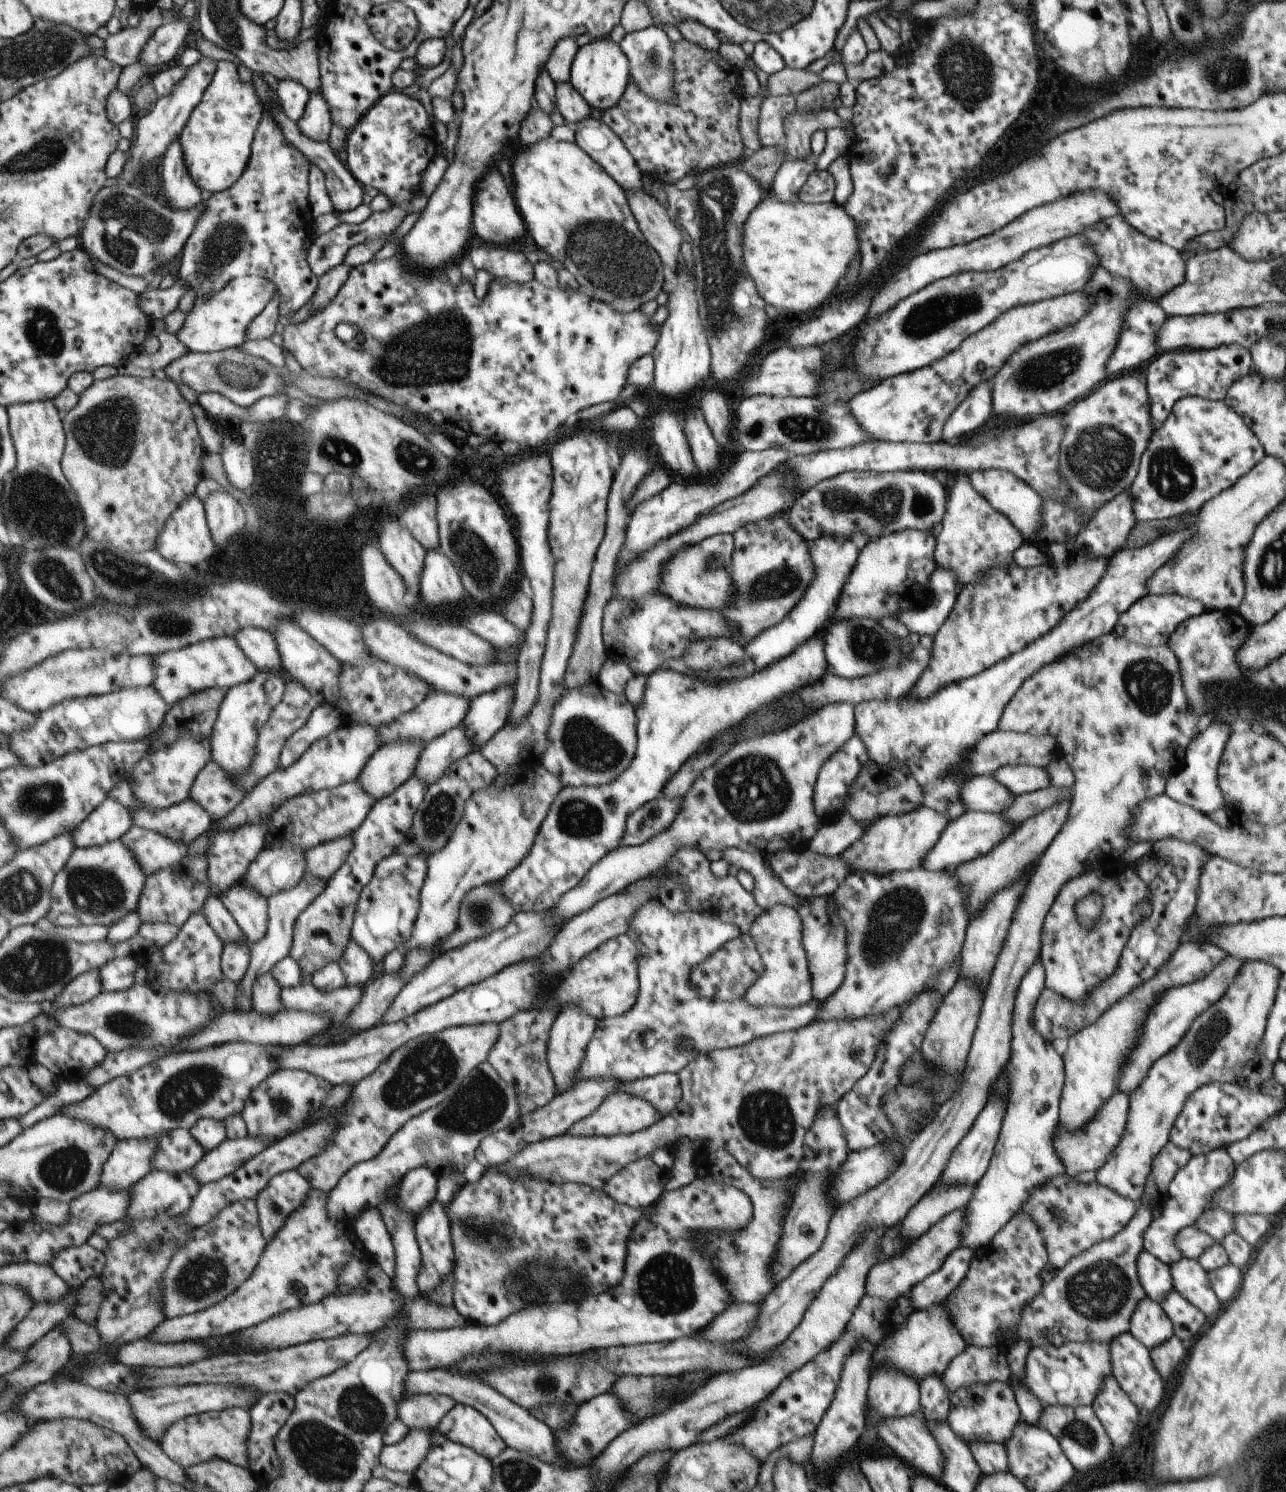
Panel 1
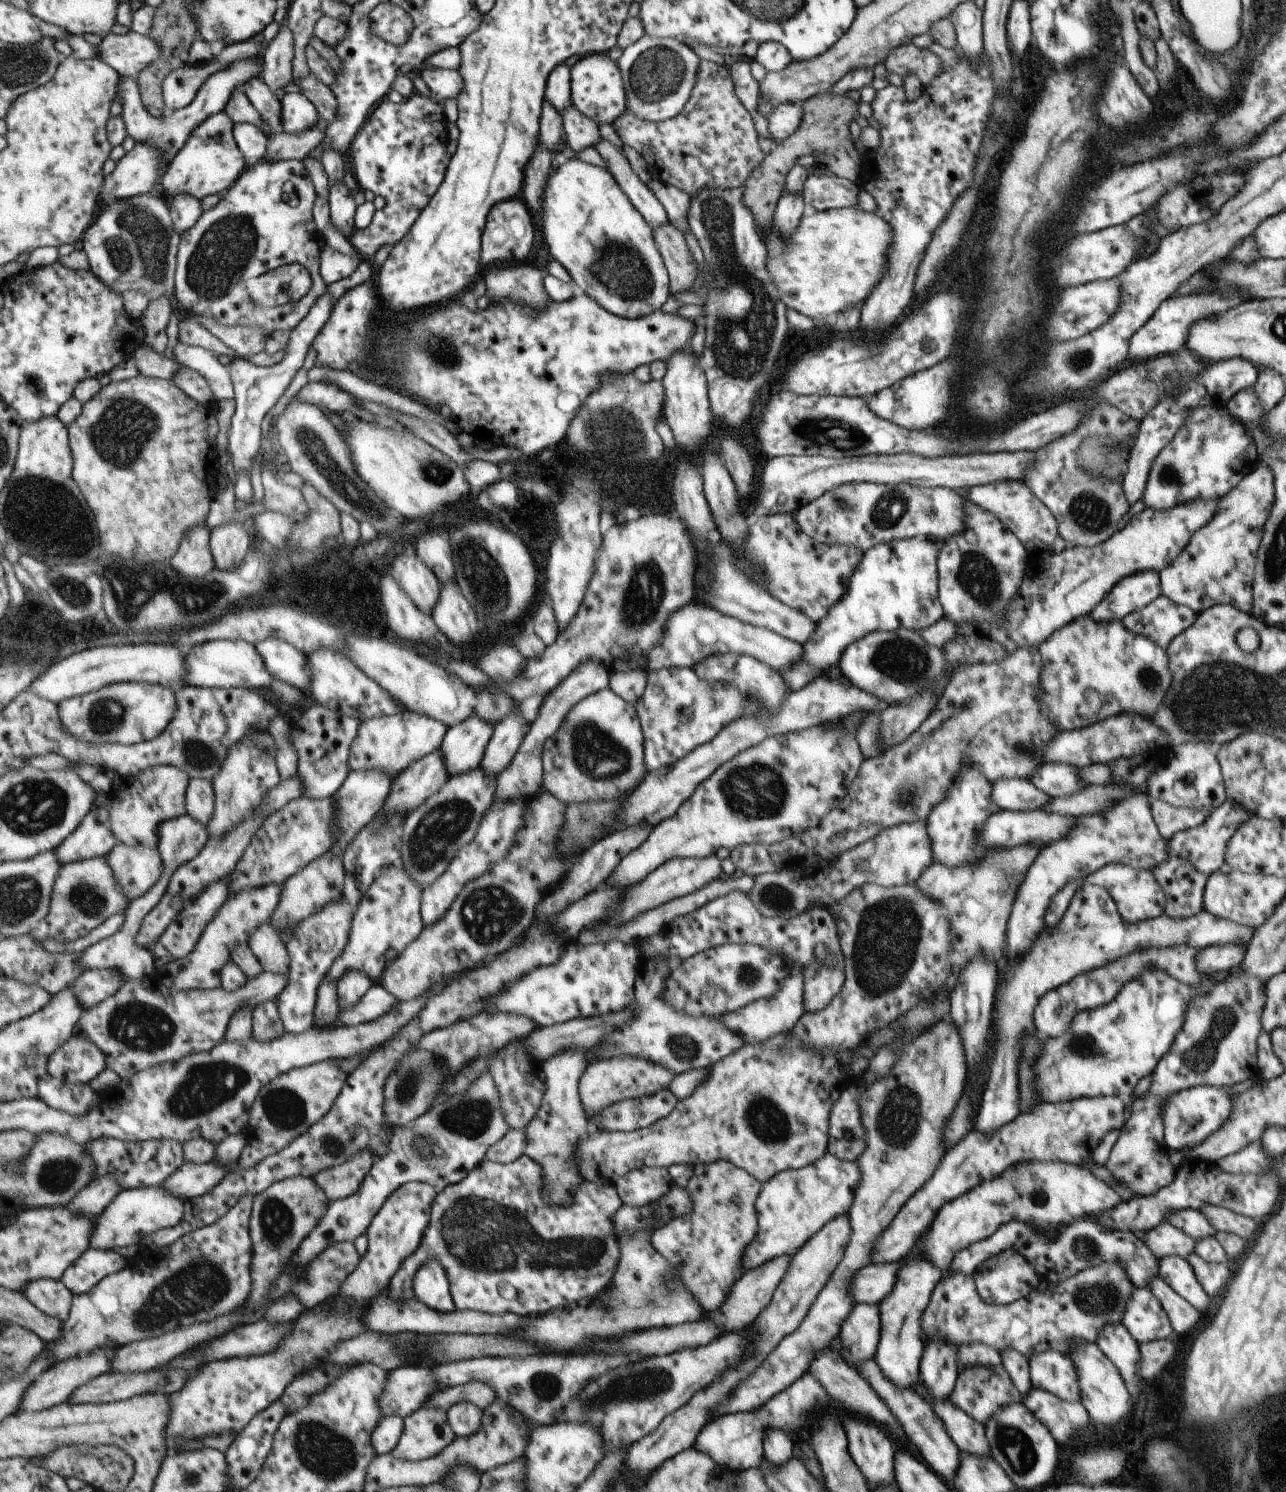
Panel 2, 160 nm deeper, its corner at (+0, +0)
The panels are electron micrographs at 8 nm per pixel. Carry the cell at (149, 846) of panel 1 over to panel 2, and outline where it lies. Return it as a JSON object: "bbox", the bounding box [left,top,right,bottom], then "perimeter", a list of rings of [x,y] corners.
{"bbox":[107,843,164,901],"perimeter":[[[119,843],[108,854],[107,858],[119,888],[124,891],[130,901],[138,899],[146,892],[149,892],[159,882],[164,873],[164,860],[157,847],[153,848],[148,845],[130,847],[129,845]]]}

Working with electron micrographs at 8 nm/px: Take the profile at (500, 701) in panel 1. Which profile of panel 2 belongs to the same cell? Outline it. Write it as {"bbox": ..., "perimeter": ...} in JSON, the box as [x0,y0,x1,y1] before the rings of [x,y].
{"bbox":[440,717,492,777],"perimeter":[[[470,717],[456,727],[449,727],[440,750],[450,777],[464,775],[480,766],[492,726],[477,717]]]}

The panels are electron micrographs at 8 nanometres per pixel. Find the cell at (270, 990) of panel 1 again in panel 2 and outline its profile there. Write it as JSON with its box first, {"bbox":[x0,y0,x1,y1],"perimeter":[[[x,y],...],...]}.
{"bbox":[253,1000,286,1042],"perimeter":[[[276,1000],[255,1007],[253,1010],[253,1038],[261,1042],[271,1042],[286,1033],[284,1021]]]}

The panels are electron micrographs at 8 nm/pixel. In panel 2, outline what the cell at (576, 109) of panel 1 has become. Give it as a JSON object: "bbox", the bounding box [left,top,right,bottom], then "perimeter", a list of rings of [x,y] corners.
{"bbox":[561,104,600,154],"perimeter":[[[571,104],[561,114],[564,130],[564,142],[569,154],[577,154],[583,148],[589,148],[600,141],[597,124],[583,116]]]}

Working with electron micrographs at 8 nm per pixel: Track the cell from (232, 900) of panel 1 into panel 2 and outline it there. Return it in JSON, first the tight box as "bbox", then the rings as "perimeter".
{"bbox":[248,922,291,977],"perimeter":[[[270,922],[260,925],[252,933],[248,944],[265,971],[285,977],[289,976],[291,959],[286,940]]]}

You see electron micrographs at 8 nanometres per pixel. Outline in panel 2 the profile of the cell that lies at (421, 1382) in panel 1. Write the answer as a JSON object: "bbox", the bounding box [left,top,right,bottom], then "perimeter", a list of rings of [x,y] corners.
{"bbox":[378,1365,437,1417],"perimeter":[[[401,1365],[388,1372],[384,1391],[379,1395],[378,1403],[383,1417],[411,1416],[414,1412],[426,1406],[427,1400],[437,1393],[437,1380],[429,1368],[413,1368]]]}

